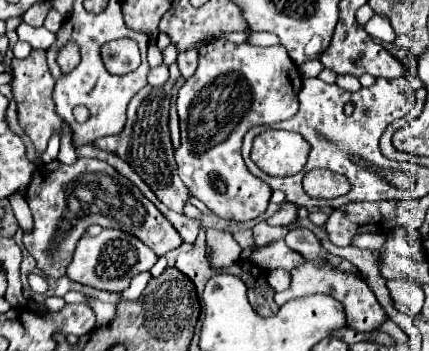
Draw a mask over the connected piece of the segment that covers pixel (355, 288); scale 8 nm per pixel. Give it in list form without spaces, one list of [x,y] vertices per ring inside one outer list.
[[[305,260],[301,266],[293,268],[291,270],[291,286],[289,290],[285,292],[277,292],[275,294],[275,302],[279,306],[283,306],[285,302],[289,300],[295,300],[295,298],[303,298],[303,296],[311,296],[311,294],[329,294],[333,298],[337,298],[343,306],[345,306],[345,312],[347,312],[347,322],[353,330],[359,330],[359,332],[369,332],[369,330],[375,330],[381,322],[387,320],[387,314],[383,312],[383,308],[379,306],[375,294],[369,290],[369,286],[361,280],[361,278],[355,278],[355,276],[347,276],[345,272],[337,270],[329,260],[323,260],[323,264],[315,264],[311,260]]]

